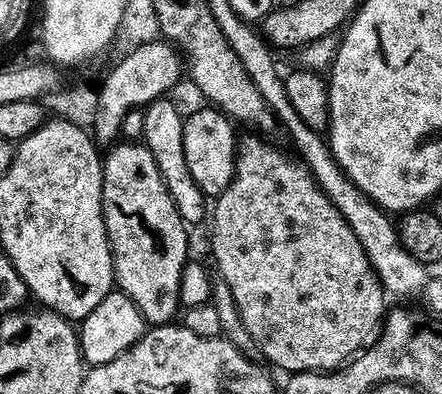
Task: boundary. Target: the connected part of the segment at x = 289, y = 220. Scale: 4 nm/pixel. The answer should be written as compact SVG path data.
M242 137L240 139L235 176L220 198L216 199L214 206L217 207L214 210L212 207L211 210L211 222L213 218L213 258L217 261L218 268L221 269L218 270L219 277L231 288L231 296L235 296L239 316L243 316L243 324L247 328L247 332L251 332L251 336L257 341L257 346L261 349L266 363L274 362L279 369L289 370L290 375L316 374L339 370L350 359L366 349L374 335L382 329L383 319L387 314L385 287L377 279L377 274L373 270L367 252L363 252L363 244L359 244L359 236L355 236L351 224L347 224L347 220L343 220L339 208L335 208L335 204L331 204L329 197L322 192L319 184L313 178L313 173L309 171L309 167L296 157L290 156L288 158L287 155L280 154L264 137L253 137L257 138Z

